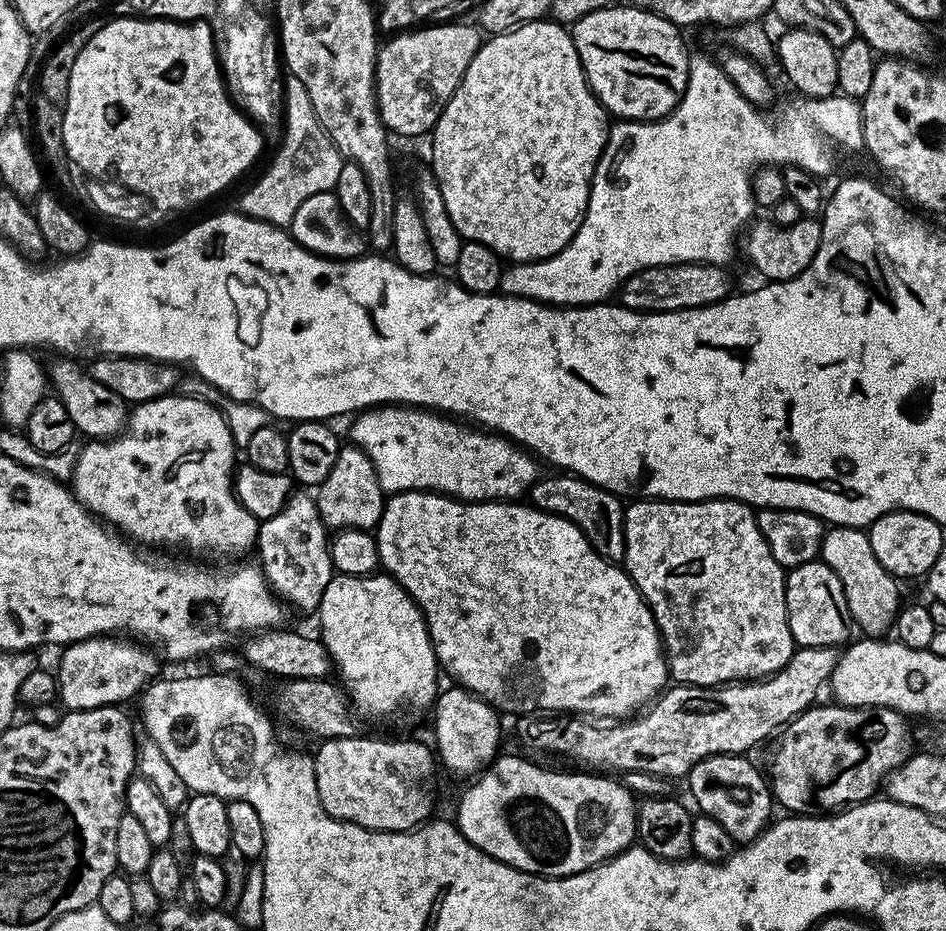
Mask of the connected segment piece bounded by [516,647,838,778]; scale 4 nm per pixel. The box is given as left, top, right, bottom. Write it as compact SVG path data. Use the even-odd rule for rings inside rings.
M797 647L790 662L773 676L733 682L718 688L691 688L689 684L672 686L639 714L619 722L560 718L557 724L543 728L536 721L539 719L524 714L517 719L520 721L516 728L526 747L553 752L580 770L591 770L596 774L641 772L684 778L696 763L712 755L747 753L747 748L762 743L772 731L783 729L795 716L813 707L820 687L829 683L837 659L836 648Z

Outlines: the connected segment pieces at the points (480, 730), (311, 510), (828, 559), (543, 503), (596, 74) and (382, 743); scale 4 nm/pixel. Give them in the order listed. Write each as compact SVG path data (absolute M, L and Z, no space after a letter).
M451 686L436 697L436 744L434 752L439 763L456 776L472 778L497 759L500 748L500 720L497 709L473 696L467 688Z
M304 490L293 491L289 496L287 504L274 518L263 521L260 525L260 533L256 539L256 548L260 552L259 567L262 569L264 578L268 582L269 588L285 605L293 604L296 608L301 608L304 612L315 613L322 602L322 594L326 586L330 586L334 575L334 569L331 560L330 532L320 517L320 511L316 505L315 495L300 492Z
M832 526L824 533L824 540L820 544L819 559L824 561L844 587L846 606L853 625L861 628L863 635L868 638L880 638L893 631L896 623L896 613L902 607L900 588L897 577L887 572L874 558L874 549L870 546L870 538L863 528L841 528Z
M552 474L537 479L530 489L531 503L544 512L553 512L555 516L574 522L584 532L599 556L606 560L620 562L624 559L624 510L621 497L615 492L608 492L596 484L581 480L571 474Z
M622 2L613 8L599 8L590 14L586 14L571 25L570 31L572 33L572 41L576 47L576 53L580 59L580 65L584 71L584 77L588 80L588 87L600 99L600 104L604 107L605 113L611 114L613 117L616 115L616 118L620 120L661 120L662 117L669 116L678 106L678 102L683 98L686 90L690 52L684 49L684 40L680 37L683 36L681 29L677 28L675 24L671 24L666 18L662 18L658 14L646 11L645 8L630 8L627 3Z
M357 734L325 740L319 746L314 752L316 793L326 814L334 819L357 824L369 832L410 832L433 815L438 760L429 745L427 748L416 740L375 740L372 736Z

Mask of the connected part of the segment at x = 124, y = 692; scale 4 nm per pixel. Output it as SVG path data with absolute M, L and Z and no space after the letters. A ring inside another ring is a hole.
M116 634L92 636L77 644L67 645L60 656L60 665L54 668L58 704L69 712L111 708L123 705L123 700L139 697L146 685L157 679L161 661L157 653L143 648L143 643Z

